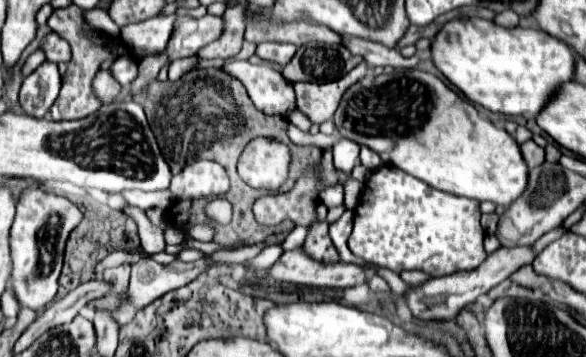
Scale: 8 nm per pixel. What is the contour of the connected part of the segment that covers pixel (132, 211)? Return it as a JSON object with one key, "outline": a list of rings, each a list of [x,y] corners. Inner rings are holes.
{"outline":[[[126,206],[124,212],[136,222],[144,252],[148,252],[148,254],[162,252],[164,246],[166,246],[166,242],[164,242],[164,230],[158,228],[158,226],[154,226],[154,224],[148,220],[146,212],[140,210],[140,208],[136,208],[136,206]]]}

